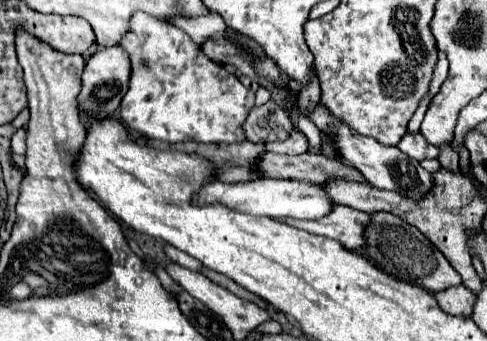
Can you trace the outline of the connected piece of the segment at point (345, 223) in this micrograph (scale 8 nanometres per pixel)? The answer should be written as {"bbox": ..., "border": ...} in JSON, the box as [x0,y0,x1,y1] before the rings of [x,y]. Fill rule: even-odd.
{"bbox":[286,206,370,250],"border":[[[332,206],[332,214],[326,214],[324,218],[316,220],[292,220],[286,218],[286,224],[292,224],[296,228],[302,228],[310,234],[318,234],[324,238],[332,238],[340,242],[346,250],[356,250],[364,246],[364,226],[368,224],[370,214],[352,210],[350,206]]]}

